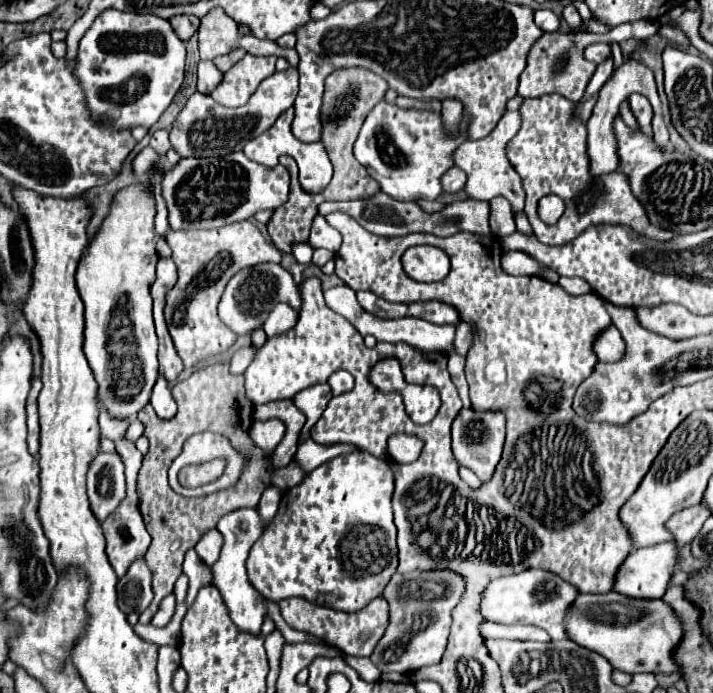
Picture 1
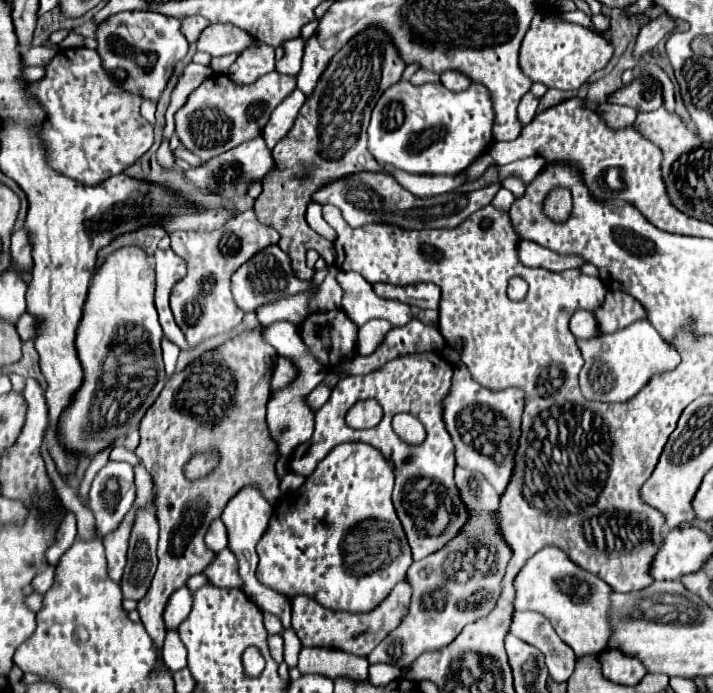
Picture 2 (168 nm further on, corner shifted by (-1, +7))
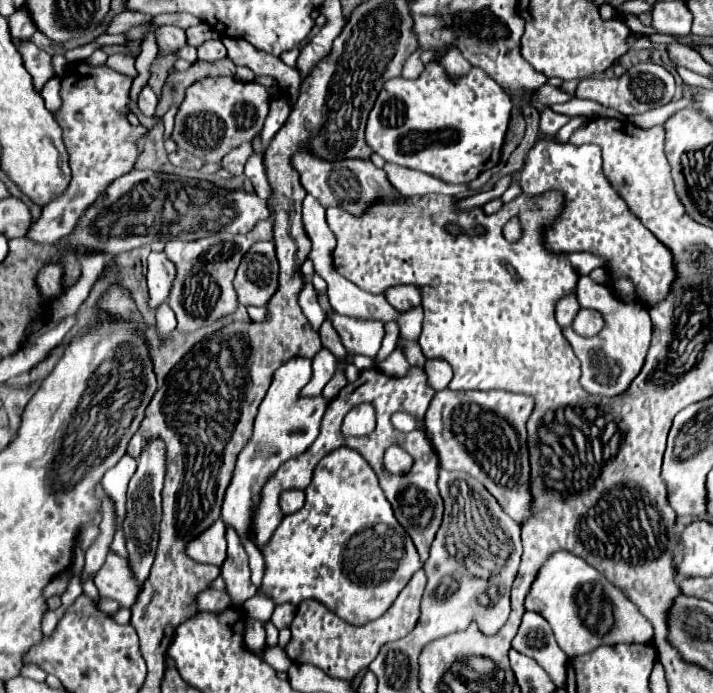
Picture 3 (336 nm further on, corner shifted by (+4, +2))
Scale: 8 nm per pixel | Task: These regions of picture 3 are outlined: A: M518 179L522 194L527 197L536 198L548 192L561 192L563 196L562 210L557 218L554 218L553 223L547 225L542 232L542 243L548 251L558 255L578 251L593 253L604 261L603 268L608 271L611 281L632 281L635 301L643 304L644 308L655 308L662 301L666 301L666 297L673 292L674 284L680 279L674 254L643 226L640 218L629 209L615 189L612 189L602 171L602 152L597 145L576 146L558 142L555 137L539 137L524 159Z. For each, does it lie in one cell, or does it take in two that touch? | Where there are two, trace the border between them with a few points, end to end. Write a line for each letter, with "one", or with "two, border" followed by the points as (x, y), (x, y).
A: one

